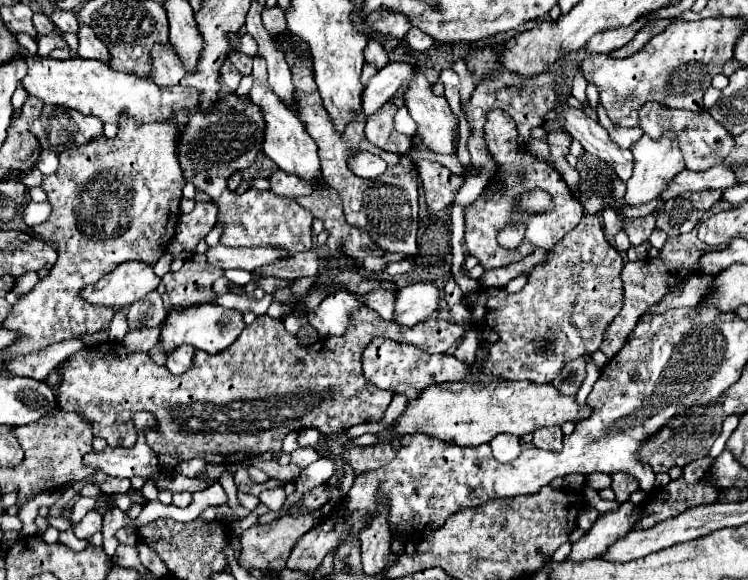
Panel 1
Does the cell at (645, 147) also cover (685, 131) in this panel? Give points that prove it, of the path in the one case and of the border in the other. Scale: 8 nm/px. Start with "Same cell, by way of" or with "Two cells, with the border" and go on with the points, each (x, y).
Two cells, with the border (645, 134), (649, 135), (654, 141), (659, 141), (669, 132), (673, 132), (674, 139), (677, 141), (677, 148), (679, 148), (681, 156), (685, 161)

